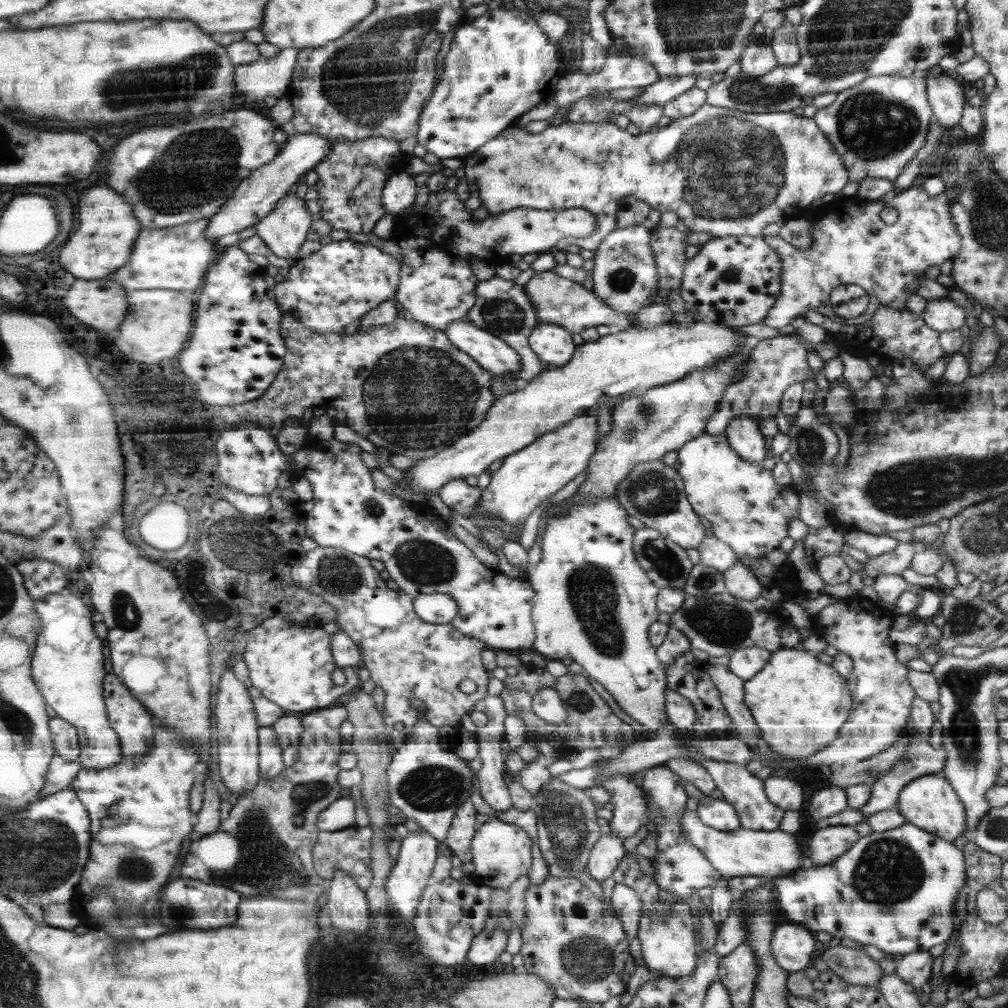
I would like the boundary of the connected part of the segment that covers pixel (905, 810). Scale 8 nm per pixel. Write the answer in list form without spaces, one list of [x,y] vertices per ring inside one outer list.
[[[926,774],[906,784],[899,794],[896,808],[902,813],[906,823],[923,827],[930,834],[954,844],[967,829],[966,811],[963,802],[942,774]]]

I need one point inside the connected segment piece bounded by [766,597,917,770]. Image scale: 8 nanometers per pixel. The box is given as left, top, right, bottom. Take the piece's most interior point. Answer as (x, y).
(884, 695)

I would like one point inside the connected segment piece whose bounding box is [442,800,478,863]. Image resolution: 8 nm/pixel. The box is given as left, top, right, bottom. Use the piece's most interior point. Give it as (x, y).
(462, 830)

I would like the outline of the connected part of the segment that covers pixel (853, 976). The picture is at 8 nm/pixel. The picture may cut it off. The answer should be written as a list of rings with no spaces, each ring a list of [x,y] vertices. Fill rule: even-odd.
[[[833,942],[827,946],[821,959],[832,973],[850,983],[878,987],[883,977],[879,964],[853,943]]]

